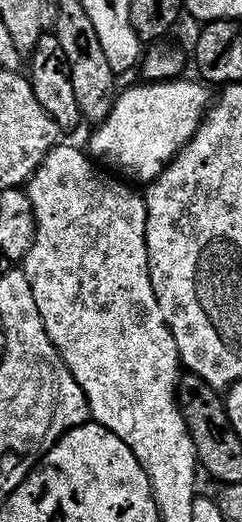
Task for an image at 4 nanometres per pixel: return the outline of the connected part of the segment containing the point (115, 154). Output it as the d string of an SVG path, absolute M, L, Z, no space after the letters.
M188 79L166 80L163 84L140 82L135 88L121 91L116 97L114 110L103 124L93 131L96 133L93 134L92 141L86 145L93 161L99 162L105 169L111 170L125 181L137 180L141 186L147 186L160 177L169 164L180 155L180 151L192 141L214 100L214 96L207 92L209 89L203 83Z

